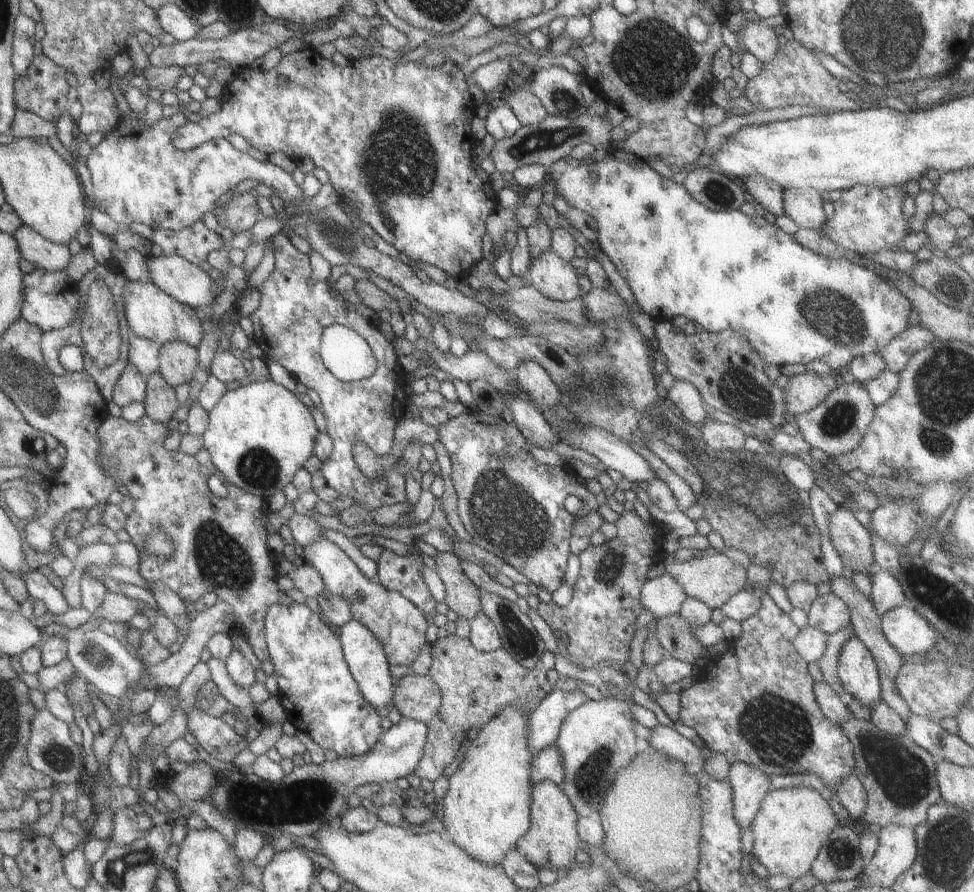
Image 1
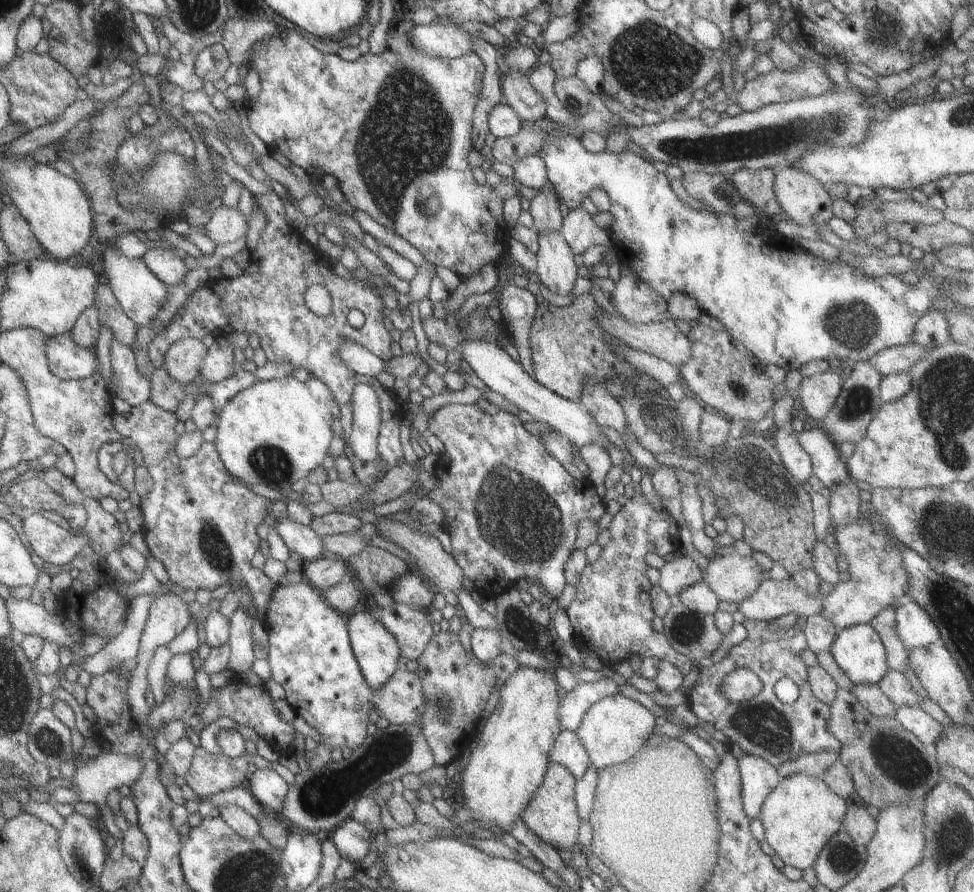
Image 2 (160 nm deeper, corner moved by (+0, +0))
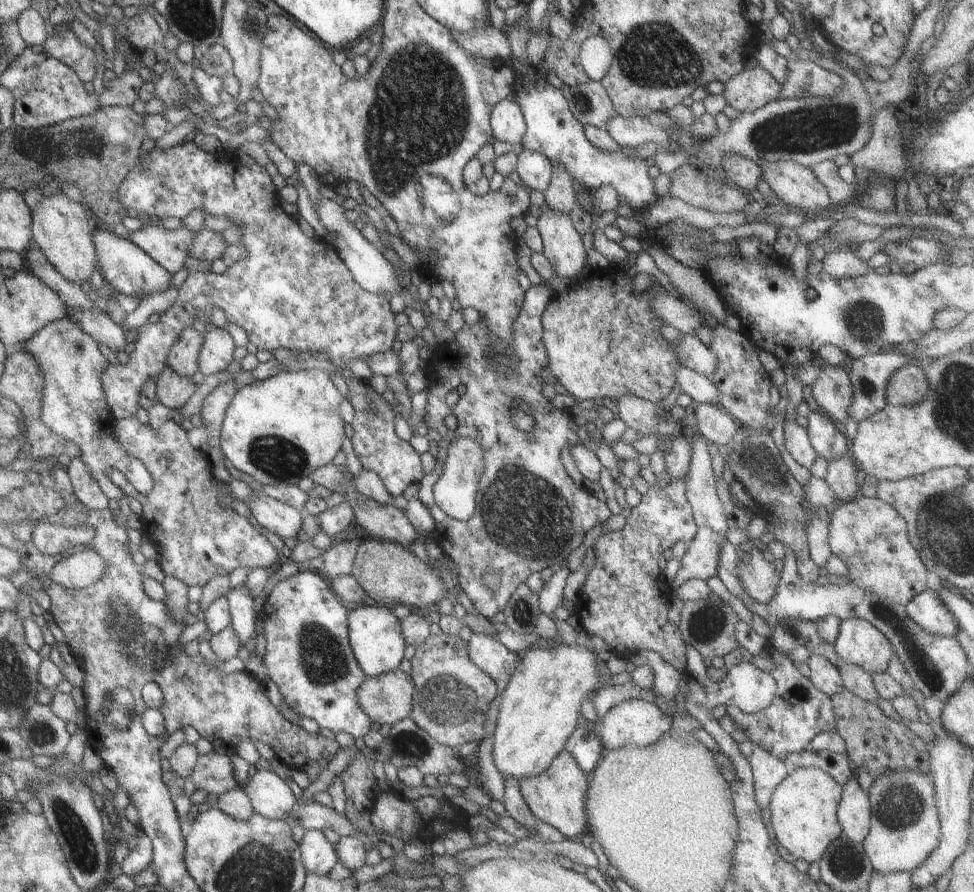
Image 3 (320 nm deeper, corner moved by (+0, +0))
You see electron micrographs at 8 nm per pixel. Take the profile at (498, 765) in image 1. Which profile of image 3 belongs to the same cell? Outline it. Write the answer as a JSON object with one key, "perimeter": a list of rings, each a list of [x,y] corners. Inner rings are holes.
{"perimeter":[[[560,641],[559,643],[560,645],[550,649],[533,646],[520,653],[505,688],[499,693],[501,696],[499,714],[490,739],[493,743],[491,750],[493,764],[503,780],[507,777],[519,780],[521,777],[530,777],[543,772],[562,750],[565,739],[576,727],[581,702],[602,684],[601,678],[597,675],[595,662],[598,658],[595,653],[577,644],[565,645]]]}

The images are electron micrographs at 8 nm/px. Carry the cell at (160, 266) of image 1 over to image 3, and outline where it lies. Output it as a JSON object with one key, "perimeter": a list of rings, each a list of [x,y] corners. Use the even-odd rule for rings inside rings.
{"perimeter":[[[147,224],[129,232],[128,239],[172,275],[184,267],[187,247],[193,235],[193,231],[181,227],[168,230],[159,225]]]}

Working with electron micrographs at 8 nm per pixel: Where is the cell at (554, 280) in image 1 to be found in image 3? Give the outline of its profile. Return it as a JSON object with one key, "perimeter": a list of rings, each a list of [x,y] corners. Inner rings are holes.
{"perimeter":[[[542,206],[536,229],[542,242],[541,254],[551,263],[556,276],[570,279],[586,269],[586,252],[568,213]]]}

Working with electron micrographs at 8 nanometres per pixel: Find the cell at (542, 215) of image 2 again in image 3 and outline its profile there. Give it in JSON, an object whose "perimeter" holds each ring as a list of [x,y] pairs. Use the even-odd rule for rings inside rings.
{"perimeter":[[[552,162],[552,173],[547,186],[541,191],[544,196],[543,206],[557,212],[567,213],[576,204],[576,187],[569,173]]]}

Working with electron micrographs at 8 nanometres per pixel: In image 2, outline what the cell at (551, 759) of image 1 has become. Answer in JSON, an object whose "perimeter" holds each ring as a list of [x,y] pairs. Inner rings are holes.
{"perimeter":[[[573,730],[559,731],[548,754],[548,764],[557,763],[576,780],[588,769],[588,754]]]}

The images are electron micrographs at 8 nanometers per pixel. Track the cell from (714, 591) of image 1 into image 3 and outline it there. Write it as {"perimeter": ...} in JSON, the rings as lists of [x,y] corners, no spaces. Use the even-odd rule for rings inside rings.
{"perimeter":[[[752,548],[736,564],[736,573],[742,589],[755,600],[766,603],[772,599],[778,583],[779,573],[771,563],[763,559],[762,551]]]}

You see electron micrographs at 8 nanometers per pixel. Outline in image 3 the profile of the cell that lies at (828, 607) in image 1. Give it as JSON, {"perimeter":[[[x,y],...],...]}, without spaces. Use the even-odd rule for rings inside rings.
{"perimeter":[[[861,494],[855,495],[851,500],[846,500],[843,502],[837,502],[830,508],[830,514],[828,517],[828,533],[826,536],[826,541],[830,550],[830,554],[834,554],[846,563],[847,574],[845,580],[849,580],[856,587],[865,589],[870,593],[873,593],[877,600],[880,600],[881,597],[888,598],[892,603],[904,605],[910,598],[913,598],[916,594],[919,594],[923,589],[927,588],[930,584],[931,576],[928,570],[925,568],[925,565],[921,562],[918,552],[911,546],[908,541],[907,531],[906,531],[906,522],[899,516],[899,513],[891,508],[888,504],[885,504],[883,501],[880,501],[877,497],[864,497]]]}

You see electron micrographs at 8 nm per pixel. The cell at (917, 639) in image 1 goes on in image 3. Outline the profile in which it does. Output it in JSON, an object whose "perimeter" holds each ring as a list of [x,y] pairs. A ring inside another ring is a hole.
{"perimeter":[[[929,586],[904,604],[904,615],[916,627],[935,636],[954,636],[958,627],[956,618]]]}

